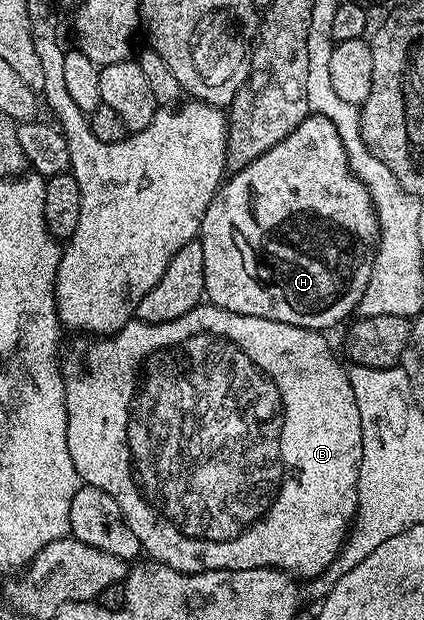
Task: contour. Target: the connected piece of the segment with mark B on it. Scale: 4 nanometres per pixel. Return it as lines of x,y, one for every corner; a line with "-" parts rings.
202,304
191,308
179,320
167,320
159,324
151,324
140,320
130,320
126,326
116,330
114,334
98,337
90,341
88,337
77,336
69,346
65,358
60,363
61,379
65,382
65,403
67,404
67,452
71,452
71,464
75,464
75,472
81,478
82,483
94,486
119,504
127,524
131,524
131,532
139,536
139,544
142,551
154,562
166,562
171,568
181,570
184,574
202,574
204,570
254,570
255,568
272,568
283,570
287,574
300,576
302,579
324,575
325,570
335,560
335,556
341,551
347,537
347,531
352,527
357,517
357,477
359,476
359,464
361,463
361,445
363,444
363,432
359,424
359,404
355,404
355,392
351,392
351,380
348,369
343,365
342,359
333,355
329,347
326,335
320,330
308,330
291,324
283,324
275,320
263,320
259,316
239,316
235,312
227,312
223,308
212,304

